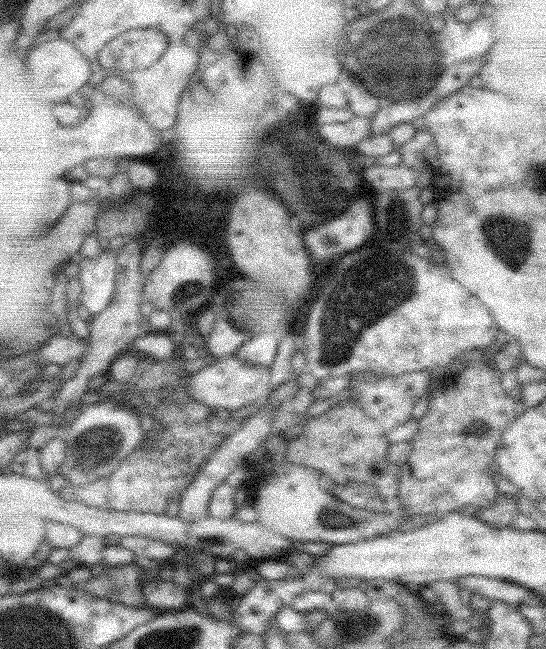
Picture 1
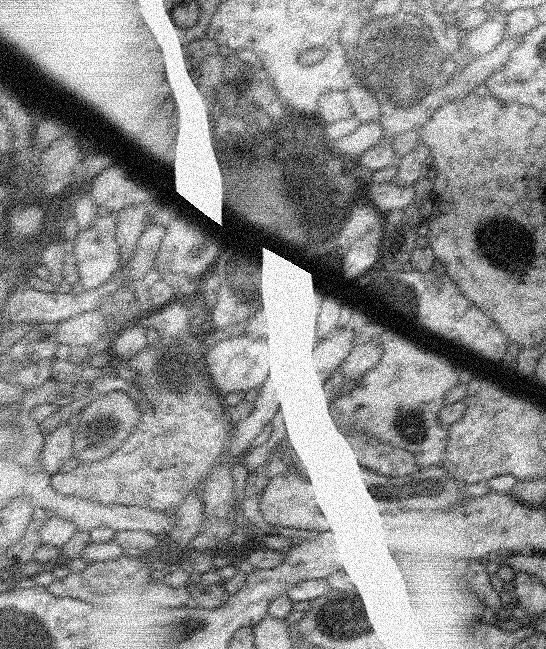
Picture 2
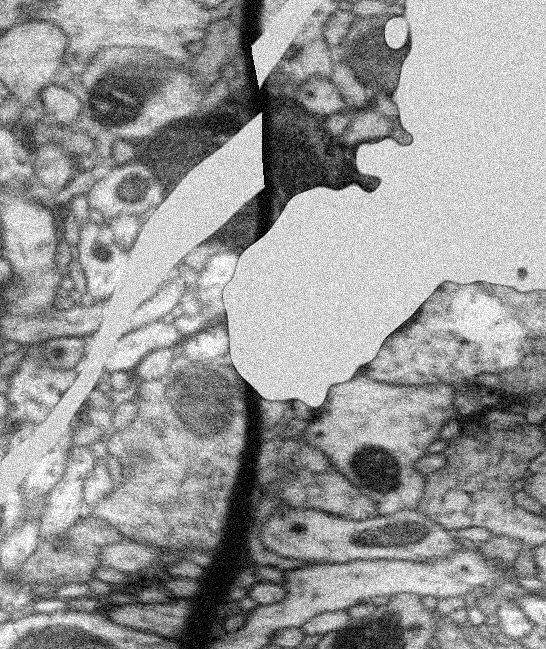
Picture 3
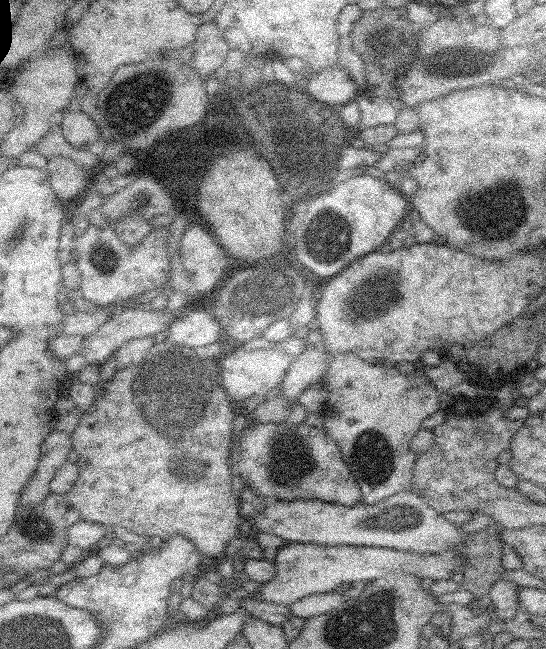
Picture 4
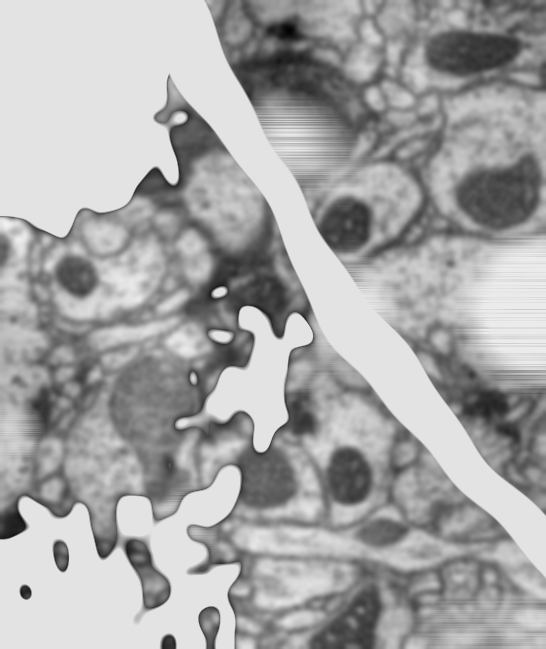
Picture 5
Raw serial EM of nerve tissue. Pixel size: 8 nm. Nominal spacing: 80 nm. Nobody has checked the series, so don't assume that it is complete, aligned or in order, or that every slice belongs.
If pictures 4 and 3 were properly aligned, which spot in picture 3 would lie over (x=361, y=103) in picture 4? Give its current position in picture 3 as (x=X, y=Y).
(x=355, y=112)

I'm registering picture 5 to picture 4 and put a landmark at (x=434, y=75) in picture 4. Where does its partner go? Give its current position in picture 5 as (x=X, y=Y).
(x=449, y=65)

